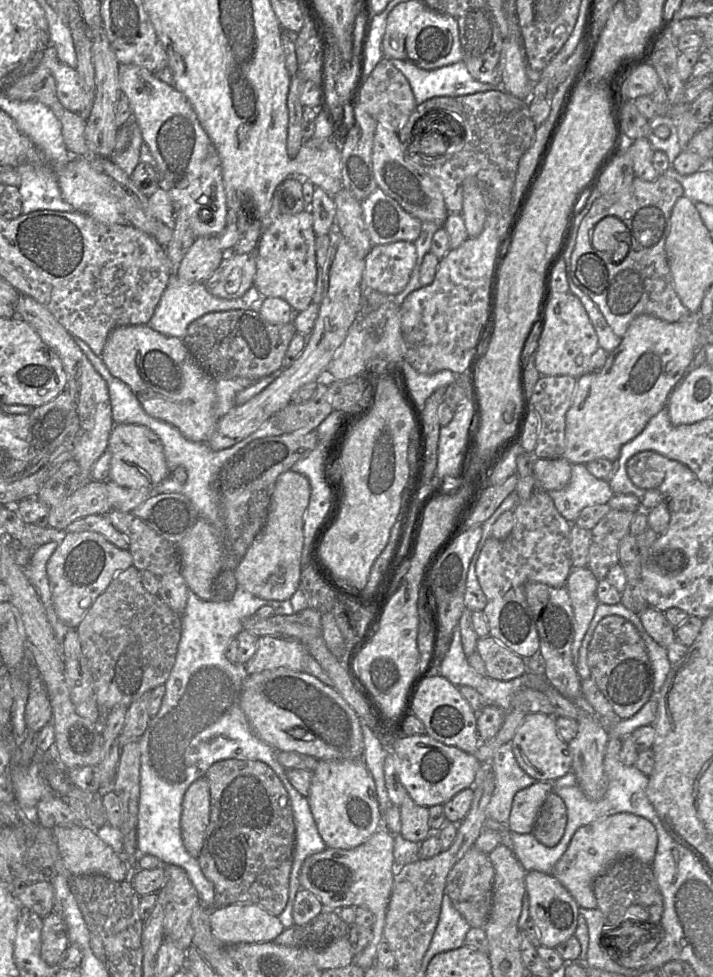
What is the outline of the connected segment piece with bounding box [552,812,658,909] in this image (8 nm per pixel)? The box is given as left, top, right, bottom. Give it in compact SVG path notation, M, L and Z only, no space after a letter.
M621 812L581 826L574 833L568 848L555 864L552 875L568 890L579 907L597 908L593 882L615 860L632 856L652 864L657 848L657 832L647 819Z

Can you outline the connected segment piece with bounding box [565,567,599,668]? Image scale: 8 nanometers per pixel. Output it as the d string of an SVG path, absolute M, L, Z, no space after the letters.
M588 567L573 568L565 584L574 613L572 657L575 668L579 648L599 604L597 585L598 580Z

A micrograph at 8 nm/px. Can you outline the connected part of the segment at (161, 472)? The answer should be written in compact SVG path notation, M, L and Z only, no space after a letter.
M115 424L109 436L107 451L111 453L109 479L127 488L153 488L170 475L163 445L149 428L138 424Z

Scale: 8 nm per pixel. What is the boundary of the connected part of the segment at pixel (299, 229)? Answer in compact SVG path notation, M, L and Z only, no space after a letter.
M309 209L294 214L280 214L262 233L255 249L256 274L254 287L262 297L285 300L295 312L302 312L312 303L316 290L316 234Z

